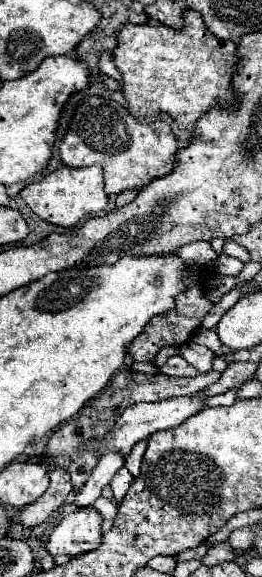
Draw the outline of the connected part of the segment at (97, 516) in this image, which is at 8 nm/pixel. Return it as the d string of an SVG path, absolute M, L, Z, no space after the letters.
M76 508L52 530L46 548L52 556L68 554L70 558L96 550L102 540L102 514L94 508Z

